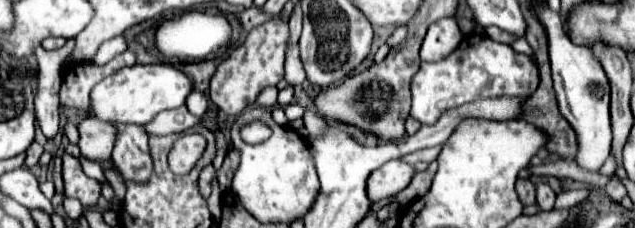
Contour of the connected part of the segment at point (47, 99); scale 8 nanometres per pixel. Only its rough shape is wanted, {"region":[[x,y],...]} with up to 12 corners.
{"region":[[74,39],[56,51],[34,49],[36,121],[54,139],[60,121],[60,67]]}

